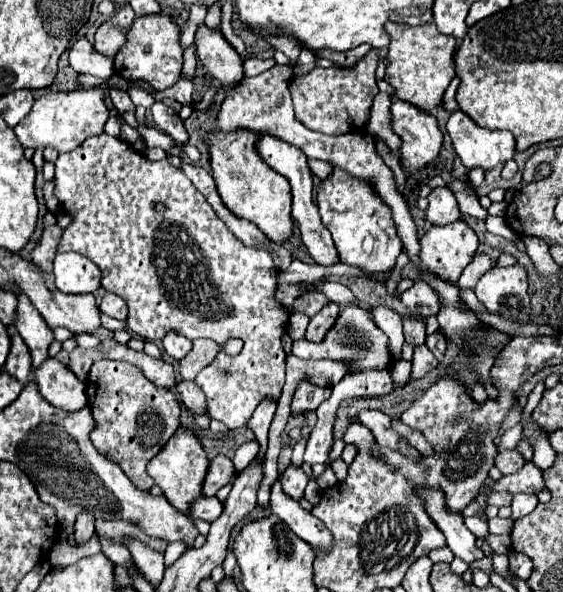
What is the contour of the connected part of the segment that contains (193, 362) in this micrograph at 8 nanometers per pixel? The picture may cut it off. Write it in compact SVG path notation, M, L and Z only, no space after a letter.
M197 339L193 341L191 353L179 363L179 371L183 379L195 379L203 367L207 367L215 355L219 353L219 345L209 339Z

